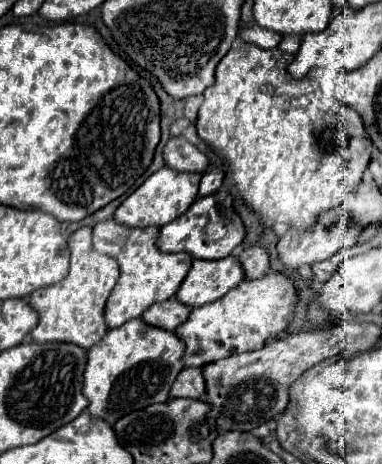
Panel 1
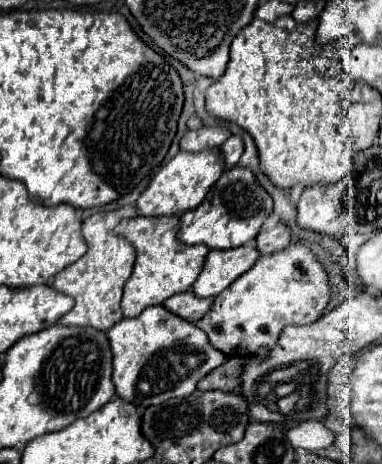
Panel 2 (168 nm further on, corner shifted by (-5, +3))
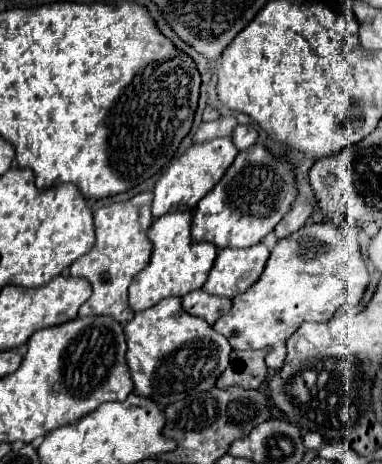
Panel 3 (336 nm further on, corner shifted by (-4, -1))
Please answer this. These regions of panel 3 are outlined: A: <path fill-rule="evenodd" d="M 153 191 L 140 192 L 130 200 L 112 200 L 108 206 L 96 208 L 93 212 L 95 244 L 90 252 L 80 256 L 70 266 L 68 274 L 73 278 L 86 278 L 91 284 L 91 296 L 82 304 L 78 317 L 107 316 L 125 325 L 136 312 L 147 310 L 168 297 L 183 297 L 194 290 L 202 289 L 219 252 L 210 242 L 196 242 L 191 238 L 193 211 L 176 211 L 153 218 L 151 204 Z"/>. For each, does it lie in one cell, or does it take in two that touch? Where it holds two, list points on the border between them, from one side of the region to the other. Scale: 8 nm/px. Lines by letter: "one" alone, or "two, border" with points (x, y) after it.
A: two, border (155, 218), (147, 232), (152, 244), (149, 261), (127, 287), (127, 302), (135, 312)

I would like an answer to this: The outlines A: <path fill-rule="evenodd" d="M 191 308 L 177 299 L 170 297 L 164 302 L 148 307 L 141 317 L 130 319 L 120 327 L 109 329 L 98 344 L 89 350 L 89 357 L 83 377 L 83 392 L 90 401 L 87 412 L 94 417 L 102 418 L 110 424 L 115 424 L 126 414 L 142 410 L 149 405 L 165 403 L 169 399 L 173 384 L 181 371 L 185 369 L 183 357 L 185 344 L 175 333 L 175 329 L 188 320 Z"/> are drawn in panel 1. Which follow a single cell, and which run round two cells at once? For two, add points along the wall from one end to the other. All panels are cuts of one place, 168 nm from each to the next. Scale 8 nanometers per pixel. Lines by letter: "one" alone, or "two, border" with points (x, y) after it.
A: two, border (140, 318), (143, 318), (150, 324), (174, 332)

